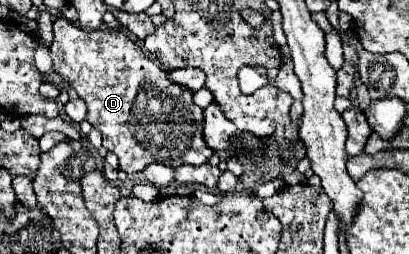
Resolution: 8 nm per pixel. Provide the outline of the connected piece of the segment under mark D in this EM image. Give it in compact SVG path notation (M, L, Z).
M58 16L54 22L54 42L50 46L50 54L56 72L60 72L88 104L86 120L102 132L102 146L118 156L120 170L126 174L140 172L154 162L174 168L182 164L200 166L212 156L212 150L202 142L202 108L192 102L192 92L168 82L166 70L154 64L148 54L124 32L110 28L88 30L76 22L68 22L64 16Z

